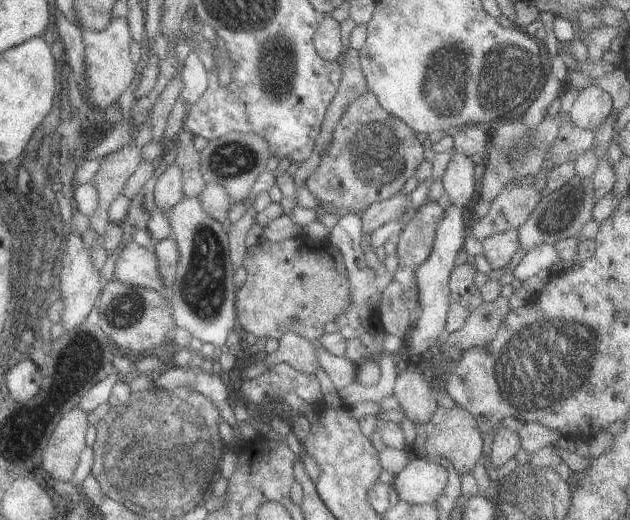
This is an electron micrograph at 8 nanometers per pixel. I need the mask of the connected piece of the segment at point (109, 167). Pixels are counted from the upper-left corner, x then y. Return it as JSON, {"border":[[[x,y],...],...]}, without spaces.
{"border":[[[132,143],[99,159],[99,167],[90,181],[96,189],[98,204],[88,217],[88,229],[95,232],[99,239],[103,236],[106,225],[110,223],[107,217],[108,205],[120,195],[126,179],[140,162],[140,149]]]}

